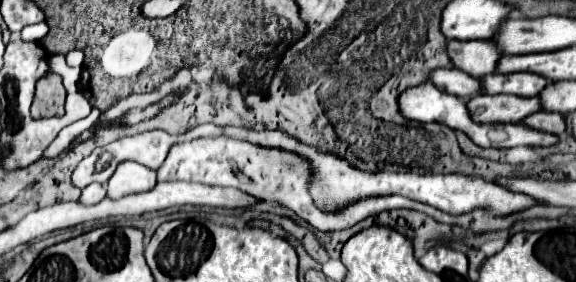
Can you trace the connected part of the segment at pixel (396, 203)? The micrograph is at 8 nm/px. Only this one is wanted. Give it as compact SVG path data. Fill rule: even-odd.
M214 137L214 139L194 139L188 143L180 143L174 145L166 157L166 161L162 163L162 167L156 171L158 173L158 181L196 181L196 183L206 183L206 185L222 185L222 187L234 187L240 189L244 193L250 193L262 201L274 201L280 203L288 209L292 209L300 219L308 221L312 227L316 227L318 231L336 231L336 229L346 229L352 227L356 223L360 223L366 217L378 215L382 211L392 211L392 209L414 209L414 211L422 211L428 217L440 221L440 223L448 223L448 225L458 225L462 229L472 229L474 233L488 233L488 231L502 231L512 227L518 217L524 217L524 213L514 213L510 217L492 217L484 211L472 211L466 215L448 215L442 213L430 205L400 197L400 195L386 195L386 197L368 197L362 199L358 203L348 205L346 209L328 215L322 213L310 199L308 195L308 179L310 179L310 165L306 159L282 151L282 149L262 149L258 145L246 143L246 141L238 141L238 139L230 139L230 137Z

